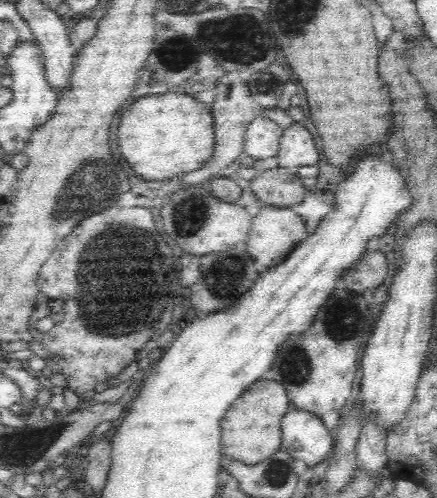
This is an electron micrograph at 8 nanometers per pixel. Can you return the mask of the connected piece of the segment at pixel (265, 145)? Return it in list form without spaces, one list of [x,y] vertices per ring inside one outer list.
[[[257,114],[245,132],[244,152],[250,158],[272,162],[277,153],[283,129],[270,118]]]

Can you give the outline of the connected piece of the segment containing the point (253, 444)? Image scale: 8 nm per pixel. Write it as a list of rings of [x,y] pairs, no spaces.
[[[265,379],[252,383],[222,417],[222,454],[247,465],[266,460],[280,448],[280,420],[291,408],[286,389],[280,383]]]

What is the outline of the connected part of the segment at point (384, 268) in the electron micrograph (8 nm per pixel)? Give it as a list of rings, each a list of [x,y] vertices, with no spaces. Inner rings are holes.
[[[367,248],[364,254],[354,262],[353,267],[343,272],[341,279],[348,290],[358,292],[362,295],[363,290],[378,288],[387,274],[391,273],[384,253]]]

